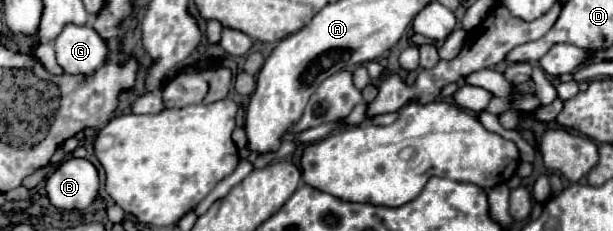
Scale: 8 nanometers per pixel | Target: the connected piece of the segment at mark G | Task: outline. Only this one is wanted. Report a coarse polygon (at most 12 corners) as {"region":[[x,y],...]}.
{"region":[[68,25],[54,41],[58,65],[88,75],[108,43],[90,25]]}

